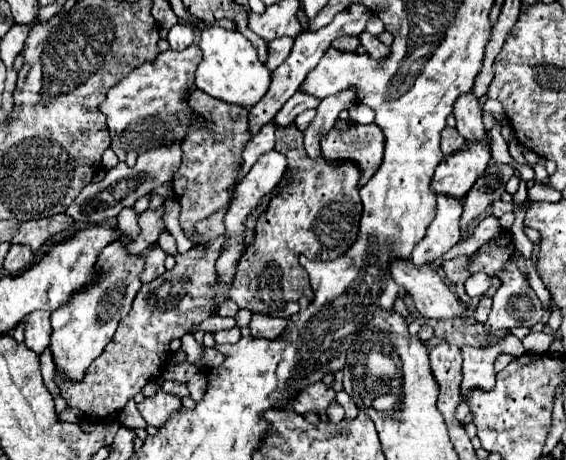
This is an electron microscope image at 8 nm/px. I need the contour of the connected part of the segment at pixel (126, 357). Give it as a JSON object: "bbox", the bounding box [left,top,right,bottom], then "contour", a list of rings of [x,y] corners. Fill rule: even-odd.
{"bbox":[56,237,226,421],"contour":[[[218,237],[208,245],[198,245],[182,255],[176,255],[172,271],[166,271],[148,285],[142,285],[130,313],[120,321],[114,339],[88,367],[88,373],[80,383],[66,383],[62,381],[62,375],[56,373],[60,395],[70,407],[80,409],[88,419],[102,421],[112,413],[120,413],[128,399],[140,393],[150,379],[160,375],[170,355],[168,343],[184,337],[194,325],[202,323],[212,315],[212,311],[216,311],[216,259],[218,251],[222,251],[222,243],[226,243],[226,237]]]}

